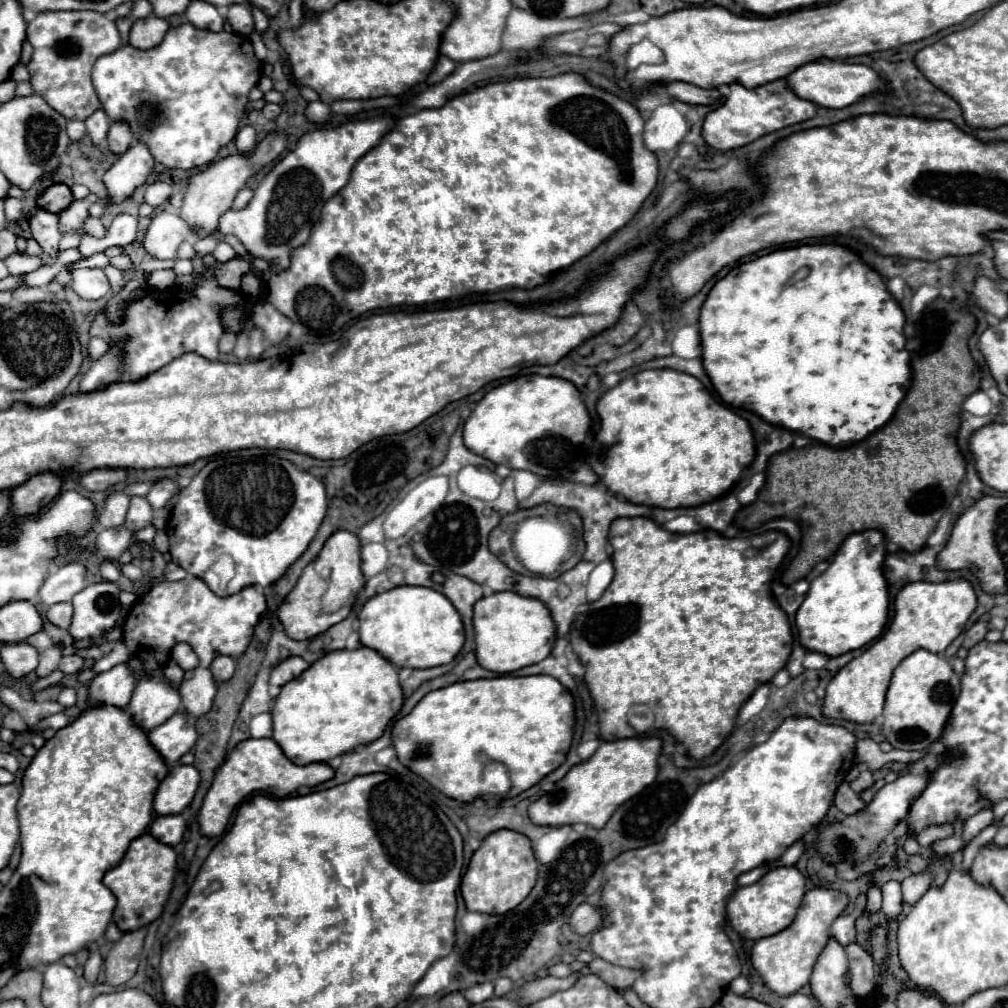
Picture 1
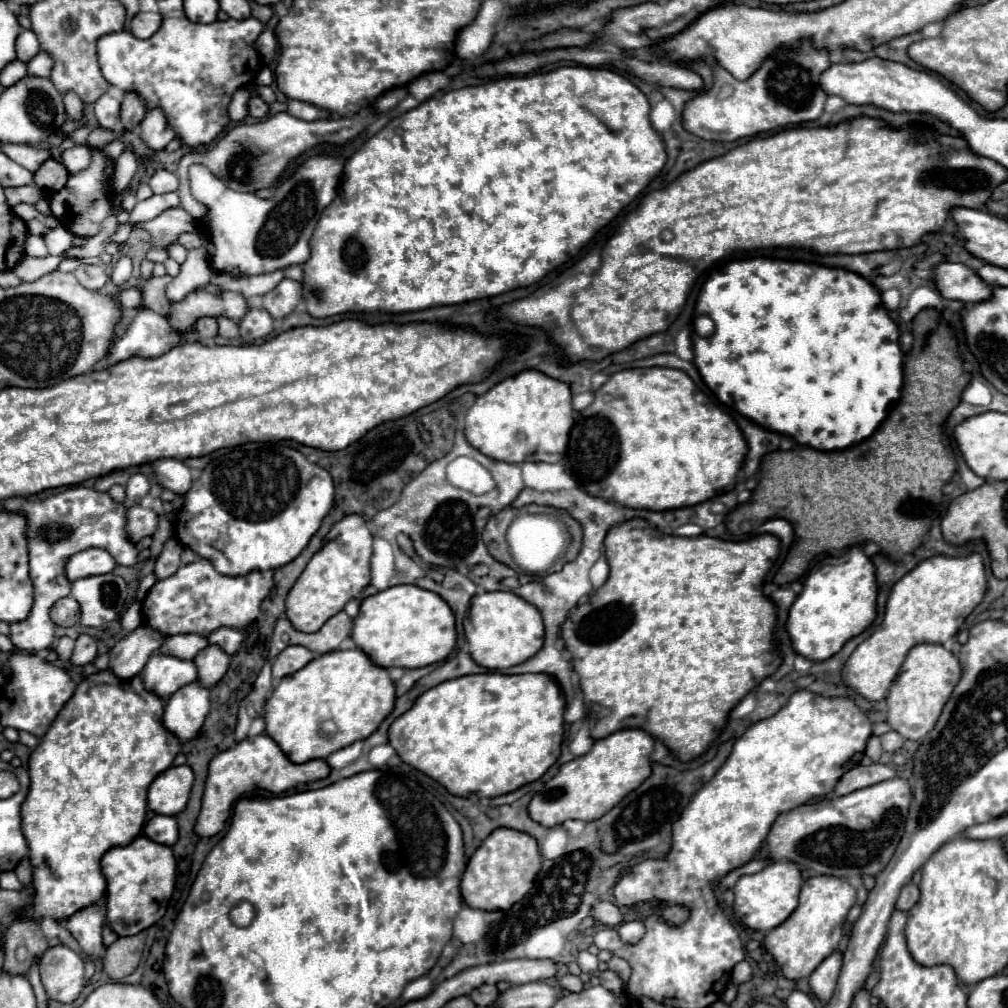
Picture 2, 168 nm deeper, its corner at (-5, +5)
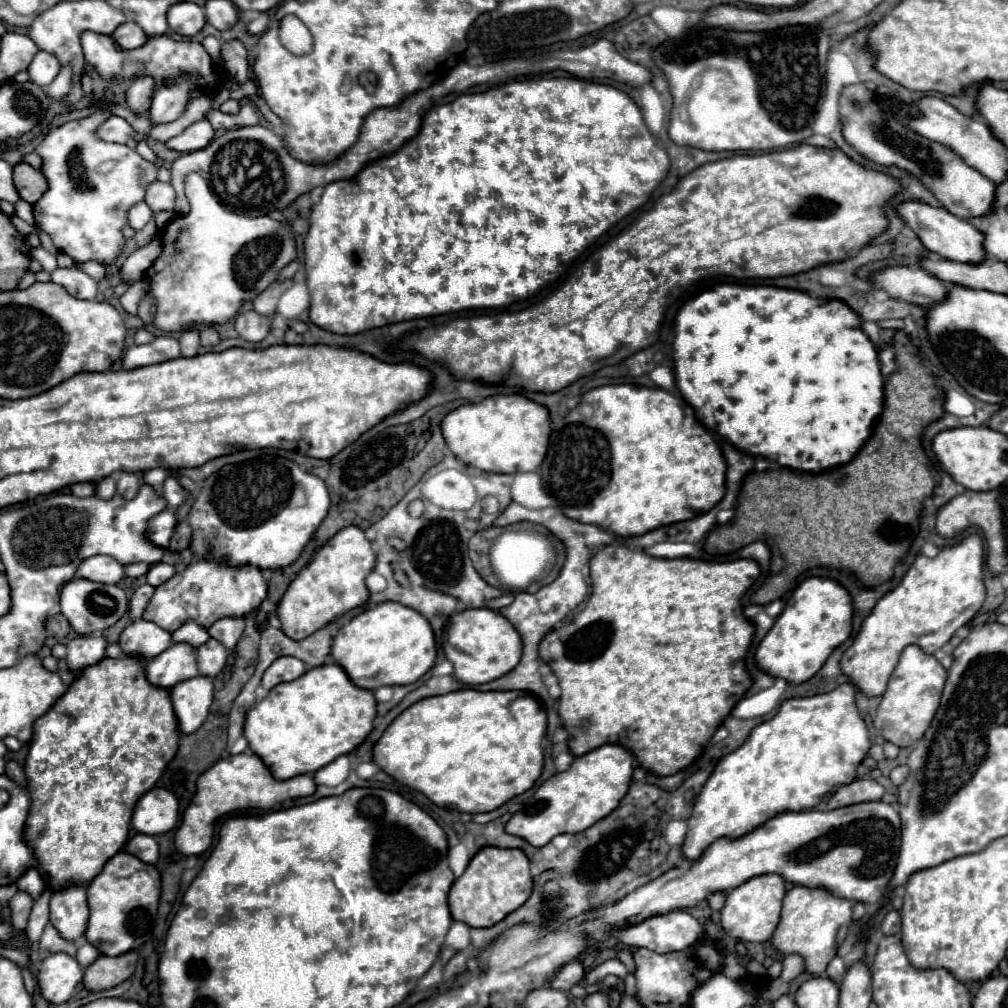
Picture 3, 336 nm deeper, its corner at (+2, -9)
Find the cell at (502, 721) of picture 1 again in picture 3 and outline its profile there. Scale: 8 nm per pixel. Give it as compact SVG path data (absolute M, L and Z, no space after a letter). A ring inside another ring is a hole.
M461 689L461 691L453 691L447 695L435 695L435 697L427 697L421 699L417 703L413 703L411 707L407 707L381 735L381 739L373 745L373 763L383 769L387 775L391 775L393 779L397 779L401 785L407 785L415 791L421 791L425 797L429 797L435 805L445 807L445 809L455 809L455 811L465 811L465 813L487 813L493 811L497 807L501 807L503 803L507 803L509 799L513 799L515 795L525 793L527 789L531 789L535 785L535 781L541 775L543 769L543 749L541 749L541 741L547 729L547 715L543 711L543 707L537 703L535 697L531 695L521 695L521 691L475 691L475 689Z

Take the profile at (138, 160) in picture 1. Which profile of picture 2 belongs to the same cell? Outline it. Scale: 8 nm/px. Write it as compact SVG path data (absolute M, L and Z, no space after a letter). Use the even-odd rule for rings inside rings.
M150 109L146 113L144 121L140 123L140 139L152 151L162 151L174 139L174 131L168 127L160 109Z

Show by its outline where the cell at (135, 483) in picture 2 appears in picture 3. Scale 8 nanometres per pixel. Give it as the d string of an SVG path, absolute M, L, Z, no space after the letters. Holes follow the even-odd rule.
M121 471L121 477L117 481L117 493L125 499L133 499L139 491L139 477L137 473L127 473L127 471Z

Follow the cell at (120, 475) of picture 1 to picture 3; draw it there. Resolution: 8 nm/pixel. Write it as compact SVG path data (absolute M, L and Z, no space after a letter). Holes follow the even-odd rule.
M167 477L167 479L165 479L163 497L167 499L167 503L169 503L171 509L177 509L181 503L185 503L189 495L191 495L191 493L189 493L185 487L181 487L175 477Z

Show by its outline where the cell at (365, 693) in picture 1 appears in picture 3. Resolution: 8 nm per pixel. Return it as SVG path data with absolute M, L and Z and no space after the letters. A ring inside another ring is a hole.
M321 665L305 671L299 679L291 683L279 683L279 687L273 687L263 701L259 701L255 707L251 707L251 711L247 711L243 735L249 741L249 749L259 755L263 763L267 763L271 775L283 781L303 773L315 773L339 755L351 753L357 745L365 741L365 737L373 729L375 715L377 701L373 697L373 691L355 687L339 665Z

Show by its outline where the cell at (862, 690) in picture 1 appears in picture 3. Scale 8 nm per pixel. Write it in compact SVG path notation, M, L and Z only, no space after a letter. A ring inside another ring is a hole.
M971 533L959 543L943 547L937 557L917 553L901 583L885 593L861 623L853 645L843 653L841 669L861 693L869 697L883 695L899 653L907 645L919 645L925 653L935 653L959 627L975 617L983 601L983 543L979 535Z

